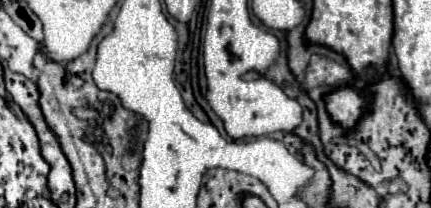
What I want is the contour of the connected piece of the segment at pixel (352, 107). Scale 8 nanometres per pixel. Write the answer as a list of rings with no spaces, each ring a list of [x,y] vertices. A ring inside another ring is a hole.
[[[339,87],[327,95],[327,111],[331,111],[331,119],[339,119],[339,123],[355,123],[355,119],[359,119],[359,95],[355,95],[351,87]]]

